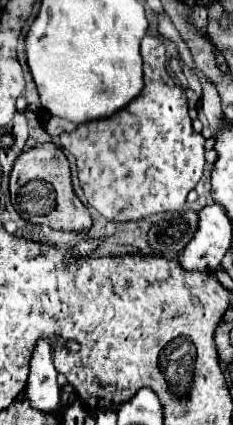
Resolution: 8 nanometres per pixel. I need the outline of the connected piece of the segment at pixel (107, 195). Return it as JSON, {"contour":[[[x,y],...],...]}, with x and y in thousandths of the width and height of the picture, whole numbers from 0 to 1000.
{"contour":[[[618,85],[609,94],[618,212],[541,254],[489,273],[343,292],[318,311],[275,311],[249,334],[275,353],[326,367],[335,424],[369,456],[386,485],[403,485],[472,522],[549,522],[575,536],[584,518],[652,513],[670,506],[751,501],[798,480],[807,452],[850,433],[876,400],[876,320],[824,306],[824,282],[807,273],[807,235],[773,202],[712,160],[712,113],[687,89]]]}

